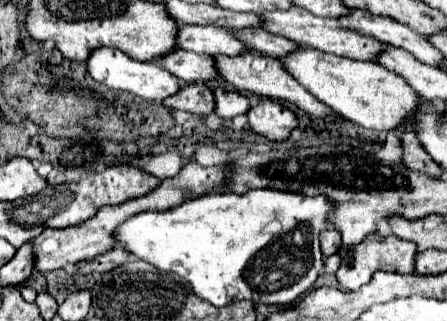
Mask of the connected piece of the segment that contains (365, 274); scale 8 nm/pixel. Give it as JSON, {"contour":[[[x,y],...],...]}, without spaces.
{"contour":[[[370,234],[366,240],[356,244],[354,248],[348,248],[342,252],[342,264],[336,272],[336,278],[344,290],[358,290],[364,284],[370,282],[372,274],[378,270],[392,270],[392,272],[416,272],[416,254],[418,248],[414,242],[406,242],[396,236],[380,236],[380,234]]]}

